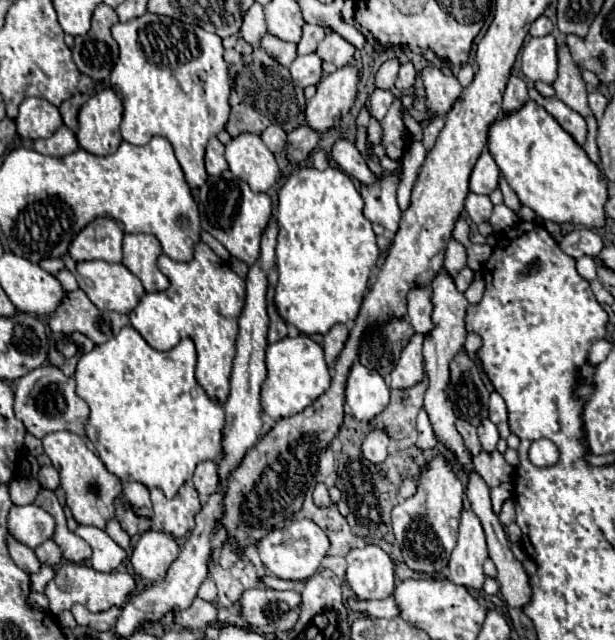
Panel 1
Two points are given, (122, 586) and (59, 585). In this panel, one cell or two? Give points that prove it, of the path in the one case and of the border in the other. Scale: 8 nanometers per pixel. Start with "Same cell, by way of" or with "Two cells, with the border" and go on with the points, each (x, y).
Same cell, by way of (90, 589)

